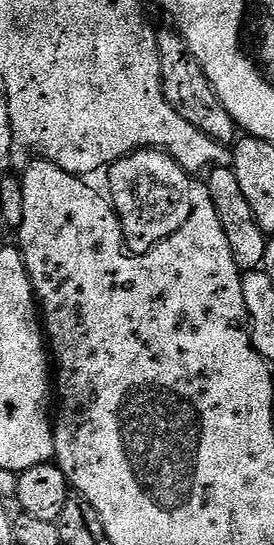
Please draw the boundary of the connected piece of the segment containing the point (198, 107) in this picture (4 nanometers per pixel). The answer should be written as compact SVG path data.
M162 37L159 49L161 51L159 56L161 91L167 104L171 104L174 112L183 120L187 120L189 126L194 126L196 130L207 135L211 140L222 144L232 143L238 137L239 127L233 121L233 117L223 108L217 93L213 91L213 86L202 73L201 67L193 61L192 57L187 56L184 43L177 38L172 41Z

